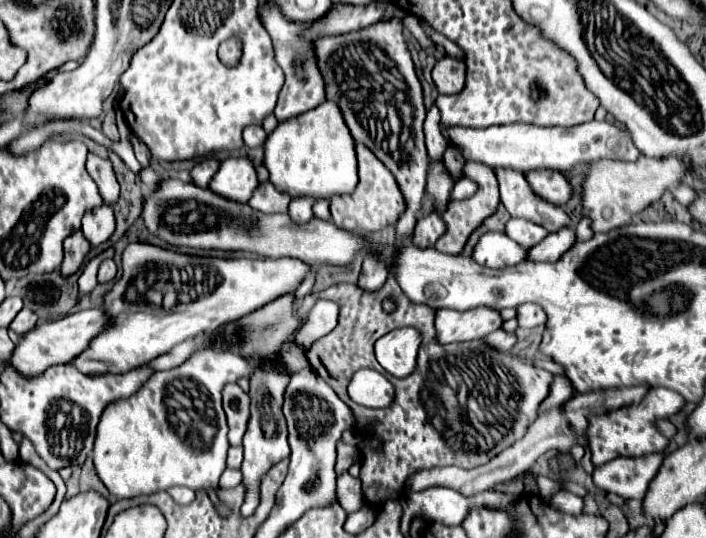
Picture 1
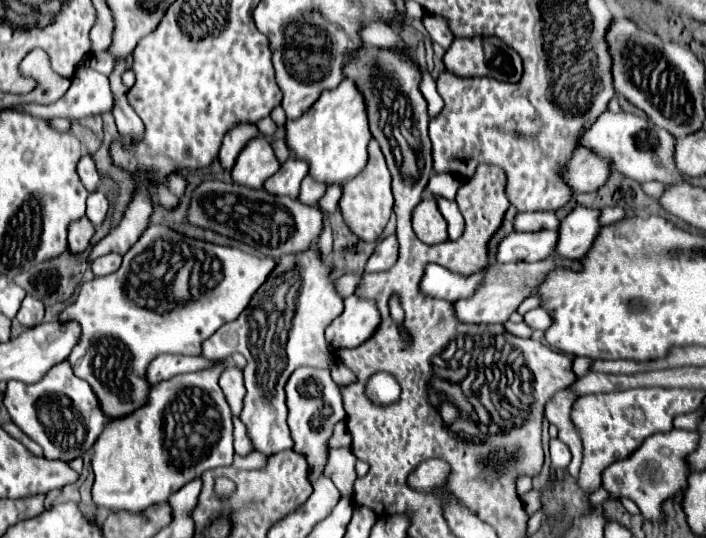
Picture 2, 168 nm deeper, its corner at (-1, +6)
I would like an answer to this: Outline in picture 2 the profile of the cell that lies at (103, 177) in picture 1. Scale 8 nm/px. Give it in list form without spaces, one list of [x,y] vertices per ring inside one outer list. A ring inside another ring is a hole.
[[[84,154],[80,158],[80,162],[78,162],[78,174],[80,174],[82,184],[88,188],[88,192],[96,192],[96,188],[100,184],[100,174],[98,174],[96,162],[92,160],[90,154]]]

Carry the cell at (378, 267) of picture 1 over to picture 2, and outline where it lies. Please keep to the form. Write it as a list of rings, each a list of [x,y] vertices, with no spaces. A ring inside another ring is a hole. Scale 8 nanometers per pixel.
[[[392,234],[376,246],[374,254],[366,264],[366,272],[386,272],[388,268],[394,266],[396,258],[398,258],[398,242],[396,242],[396,236]]]

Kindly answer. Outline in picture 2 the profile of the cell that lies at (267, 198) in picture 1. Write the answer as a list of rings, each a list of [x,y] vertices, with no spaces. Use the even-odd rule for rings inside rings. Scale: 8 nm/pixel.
[[[288,158],[280,172],[276,172],[272,178],[264,182],[264,190],[272,192],[274,196],[292,196],[298,198],[300,182],[308,174],[308,164],[296,158]]]

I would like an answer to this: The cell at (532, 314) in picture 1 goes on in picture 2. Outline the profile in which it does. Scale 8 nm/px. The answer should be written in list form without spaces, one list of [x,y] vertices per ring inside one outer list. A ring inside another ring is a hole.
[[[534,308],[534,310],[530,310],[530,312],[526,312],[524,314],[524,322],[530,326],[530,328],[538,328],[538,330],[546,330],[548,326],[550,326],[550,316],[548,316],[548,312],[544,310],[544,308]]]

